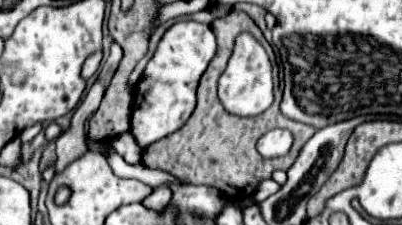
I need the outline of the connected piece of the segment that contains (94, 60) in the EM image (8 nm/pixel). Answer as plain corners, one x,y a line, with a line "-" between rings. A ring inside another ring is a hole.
96,51
96,53
92,53
86,61
84,61
84,67
82,67
82,77
92,77
94,73
96,73
96,69
98,69
98,65
100,65
100,61
102,61
102,51

